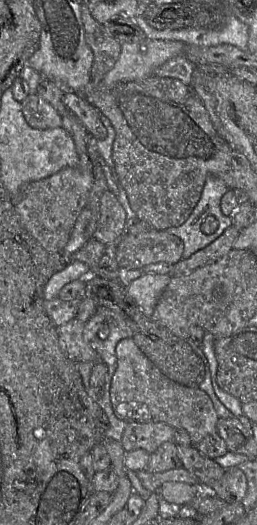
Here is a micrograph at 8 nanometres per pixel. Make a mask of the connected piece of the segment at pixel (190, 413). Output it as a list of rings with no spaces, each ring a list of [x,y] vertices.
[[[133,338],[120,340],[115,352],[117,365],[111,380],[110,400],[117,418],[126,423],[163,422],[173,429],[185,429],[193,446],[217,432],[219,417],[206,392],[167,378],[139,349]]]

